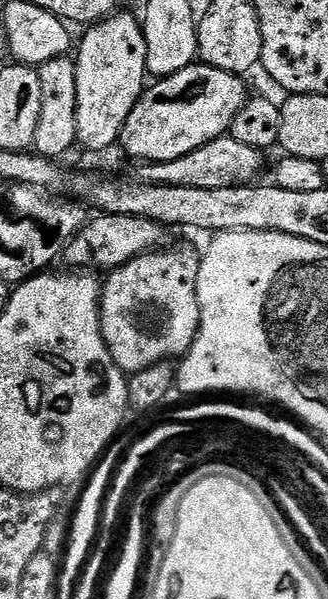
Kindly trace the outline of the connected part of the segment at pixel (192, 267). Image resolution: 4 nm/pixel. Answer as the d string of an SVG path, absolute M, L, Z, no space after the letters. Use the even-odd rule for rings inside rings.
M173 247L170 251L166 249L154 249L148 255L140 255L131 260L131 262L108 272L106 281L99 291L99 330L101 338L105 340L105 348L111 353L111 357L117 362L117 366L126 373L142 371L148 367L153 367L156 363L176 360L178 357L185 357L190 354L187 345L193 345L197 340L197 330L201 327L201 310L197 300L197 278L201 268L201 255L193 252L189 247Z

